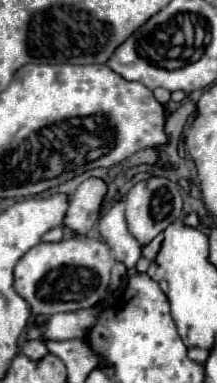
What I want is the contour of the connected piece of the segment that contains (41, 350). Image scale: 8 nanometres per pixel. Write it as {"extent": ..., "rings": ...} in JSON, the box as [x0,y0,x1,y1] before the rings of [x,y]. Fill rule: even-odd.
{"extent":[21,339,47,359],"rings":[[[35,339],[35,341],[25,341],[23,343],[23,347],[21,347],[21,353],[25,353],[27,357],[31,357],[31,359],[41,359],[45,353],[47,353],[47,347],[43,345],[43,341],[41,339]]]}

